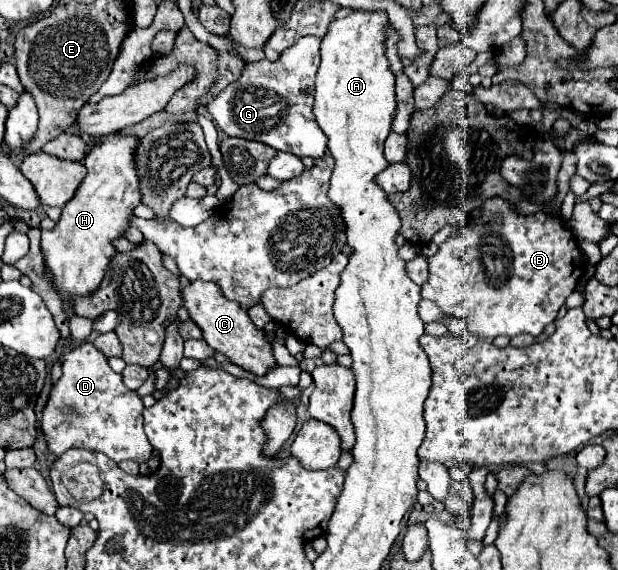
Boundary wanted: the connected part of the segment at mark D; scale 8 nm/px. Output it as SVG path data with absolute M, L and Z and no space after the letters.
M83 343L65 353L63 375L51 389L41 427L53 455L81 447L101 451L115 463L125 459L145 463L151 457L153 447L145 437L141 413L143 403L137 391L123 385L121 375L111 371L107 357L93 343Z

